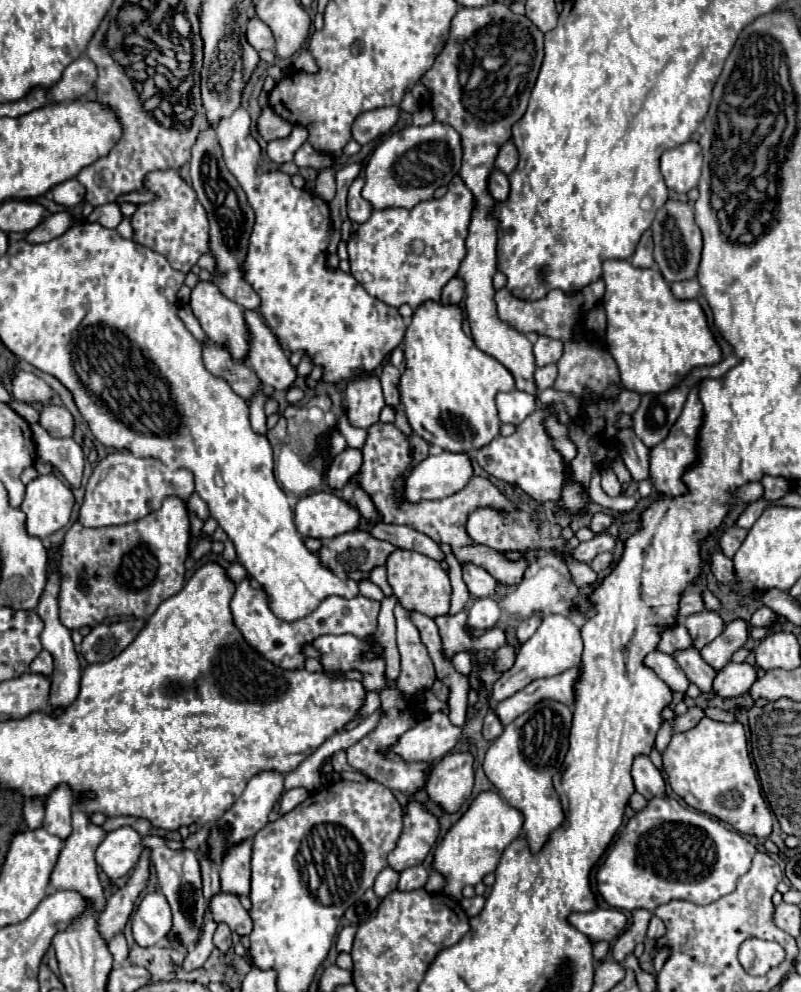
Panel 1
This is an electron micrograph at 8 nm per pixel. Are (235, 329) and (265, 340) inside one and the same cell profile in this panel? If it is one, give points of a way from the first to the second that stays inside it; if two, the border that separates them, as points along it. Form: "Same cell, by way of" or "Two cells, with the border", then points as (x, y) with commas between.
Two cells, with the border (244, 310), (245, 323), (247, 324), (247, 329), (249, 330), (250, 335), (249, 352), (247, 353), (246, 360)

